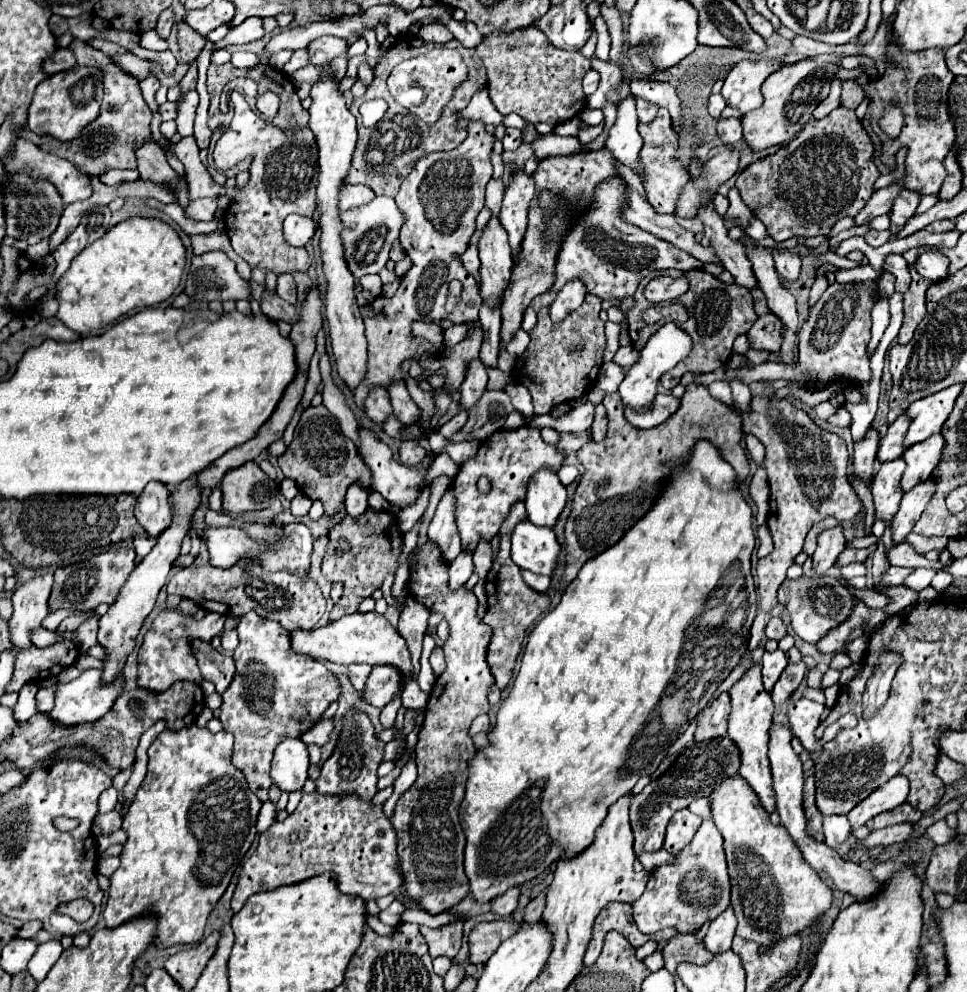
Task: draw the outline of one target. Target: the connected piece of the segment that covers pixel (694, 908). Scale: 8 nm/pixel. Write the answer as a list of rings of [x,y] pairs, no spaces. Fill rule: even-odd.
[[[705,820],[699,826],[691,844],[687,844],[679,852],[675,864],[661,866],[655,872],[651,872],[647,890],[643,892],[643,896],[639,900],[633,902],[633,920],[643,934],[650,935],[663,928],[671,928],[671,926],[679,933],[699,931],[707,920],[713,920],[721,910],[725,910],[729,906],[729,892],[731,892],[731,884],[729,884],[727,862],[725,862],[725,852],[723,852],[723,836],[717,832],[713,820]]]

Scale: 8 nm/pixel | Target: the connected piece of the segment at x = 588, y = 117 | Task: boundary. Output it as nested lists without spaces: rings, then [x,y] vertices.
[[[585,108],[585,110],[579,114],[579,118],[581,118],[585,124],[597,126],[597,124],[603,122],[603,112],[601,112],[601,110],[587,110],[587,108]]]

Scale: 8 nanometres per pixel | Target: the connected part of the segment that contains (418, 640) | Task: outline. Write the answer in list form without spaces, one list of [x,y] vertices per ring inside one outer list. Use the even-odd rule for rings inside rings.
[[[407,598],[405,608],[399,618],[399,632],[407,640],[411,662],[413,662],[413,680],[417,681],[420,670],[420,658],[423,649],[423,634],[427,632],[427,618],[429,610],[417,604],[413,598]]]

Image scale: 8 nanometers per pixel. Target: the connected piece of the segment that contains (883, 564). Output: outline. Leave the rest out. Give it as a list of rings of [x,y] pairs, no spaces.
[[[879,540],[879,542],[877,542],[877,550],[874,552],[872,559],[872,580],[874,586],[881,586],[881,574],[890,566],[886,554],[886,548],[882,541]]]

